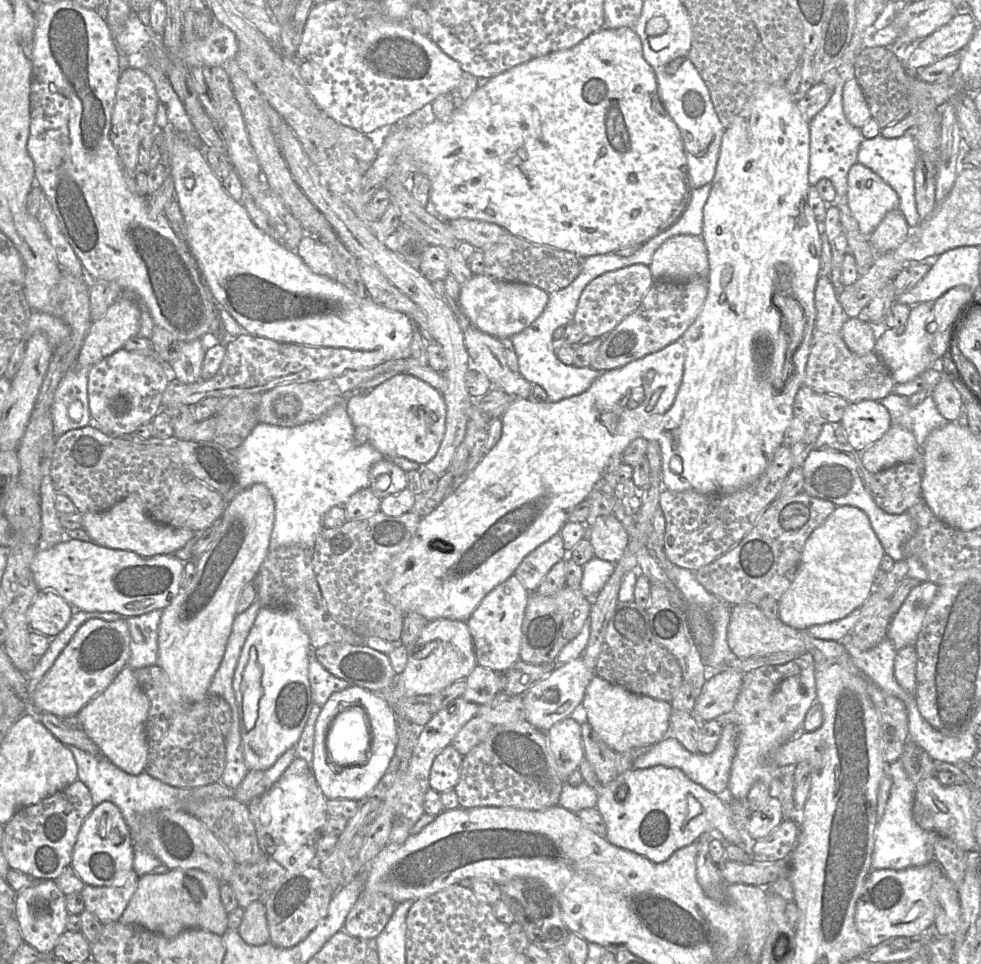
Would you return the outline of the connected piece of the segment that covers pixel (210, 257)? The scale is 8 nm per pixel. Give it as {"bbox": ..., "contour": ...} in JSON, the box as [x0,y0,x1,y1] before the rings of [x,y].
{"bbox":[162,126,413,359],"contour":[[[171,126],[163,129],[162,135],[163,144],[166,147],[168,166],[174,180],[176,200],[183,214],[188,246],[197,263],[203,281],[206,284],[208,291],[218,301],[219,305],[226,309],[233,318],[244,328],[247,333],[264,338],[271,339],[279,343],[294,343],[312,347],[327,347],[327,348],[347,348],[351,350],[361,351],[378,351],[383,353],[390,359],[402,359],[409,356],[409,349],[413,339],[413,325],[411,320],[403,313],[389,310],[383,306],[374,303],[370,297],[362,297],[355,294],[343,284],[339,283],[335,278],[328,278],[312,272],[312,270],[304,263],[297,251],[288,250],[282,243],[276,241],[271,236],[262,232],[251,220],[245,206],[233,199],[222,185],[222,180],[216,176],[212,168],[208,164],[205,154],[200,148],[190,143],[181,133],[177,132]]]}

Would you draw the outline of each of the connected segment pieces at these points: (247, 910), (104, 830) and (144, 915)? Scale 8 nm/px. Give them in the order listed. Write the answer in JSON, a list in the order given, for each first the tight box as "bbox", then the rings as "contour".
[{"bbox":[237,901,269,946],"contour":[[[254,901],[244,908],[237,931],[248,945],[260,946],[269,942],[266,908],[262,902]]]},{"bbox":[71,801,133,886],"contour":[[[110,801],[94,806],[79,830],[73,849],[71,866],[77,875],[85,885],[111,886],[133,869],[133,858],[131,834],[119,808]]]},{"bbox":[119,868,228,938],"contour":[[[195,868],[145,874],[139,877],[134,894],[119,921],[139,925],[167,938],[174,938],[189,928],[201,928],[221,936],[228,927],[228,913],[220,899],[220,884],[211,873]]]}]

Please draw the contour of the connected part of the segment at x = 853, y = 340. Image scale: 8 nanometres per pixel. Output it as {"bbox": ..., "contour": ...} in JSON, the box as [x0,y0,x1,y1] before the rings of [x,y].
{"bbox":[840,318,874,356],"contour":[[[847,318],[840,334],[853,353],[863,356],[874,351],[874,330],[866,319]]]}

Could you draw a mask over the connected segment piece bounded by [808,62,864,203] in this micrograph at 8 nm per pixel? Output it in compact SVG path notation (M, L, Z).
M838 64L839 80L831 93L826 106L809 122L810 154L808 181L816 186L820 179L826 178L832 182L840 203L847 203L848 173L857 162L857 154L864 137L861 130L853 126L845 116L842 102L842 89L845 82L854 78L853 64Z

